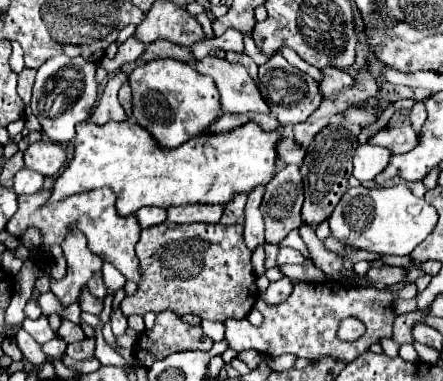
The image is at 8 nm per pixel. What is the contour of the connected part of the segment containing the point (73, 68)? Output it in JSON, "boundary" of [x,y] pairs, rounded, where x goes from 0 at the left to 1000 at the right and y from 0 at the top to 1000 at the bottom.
{"boundary":[[[144,142],[108,152],[108,163],[99,163],[86,178],[68,283],[117,373],[131,373],[131,378],[158,373],[167,362],[167,331],[176,320],[199,315],[221,252],[221,215],[212,205],[217,178],[221,178],[217,163],[199,163],[176,147],[153,152]]]}

